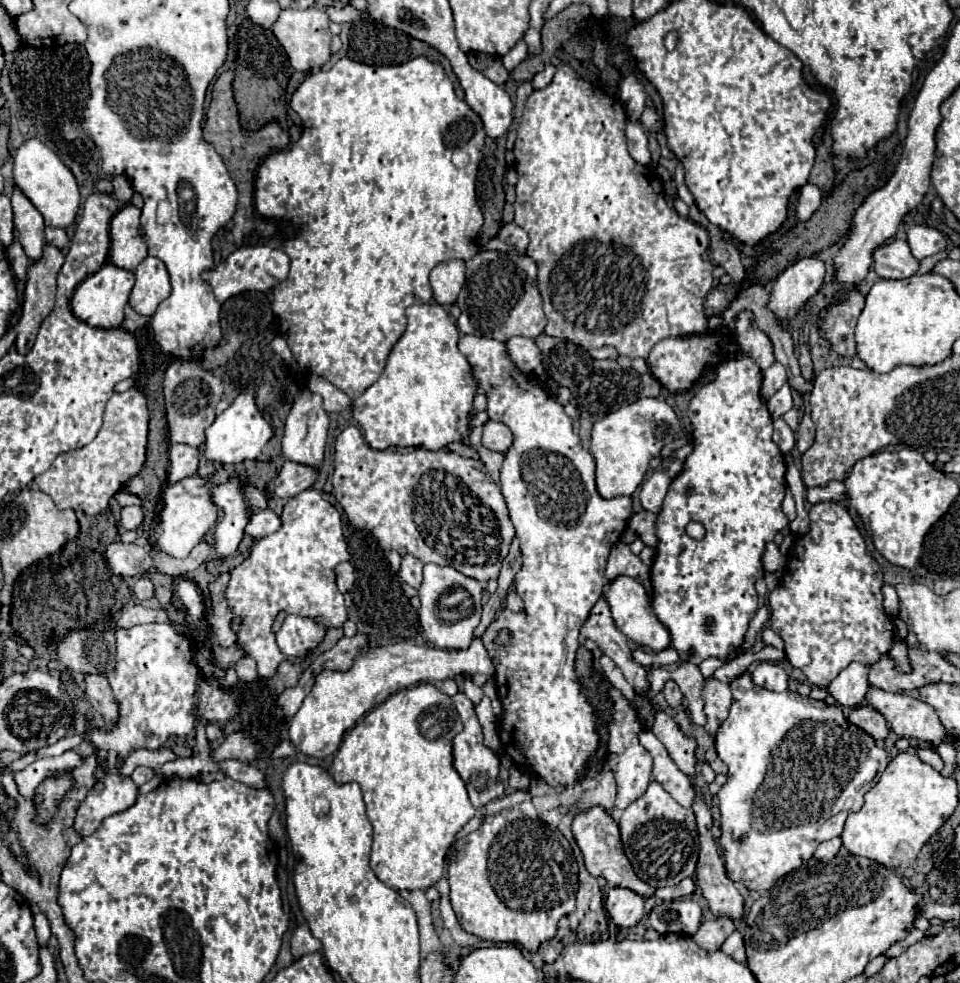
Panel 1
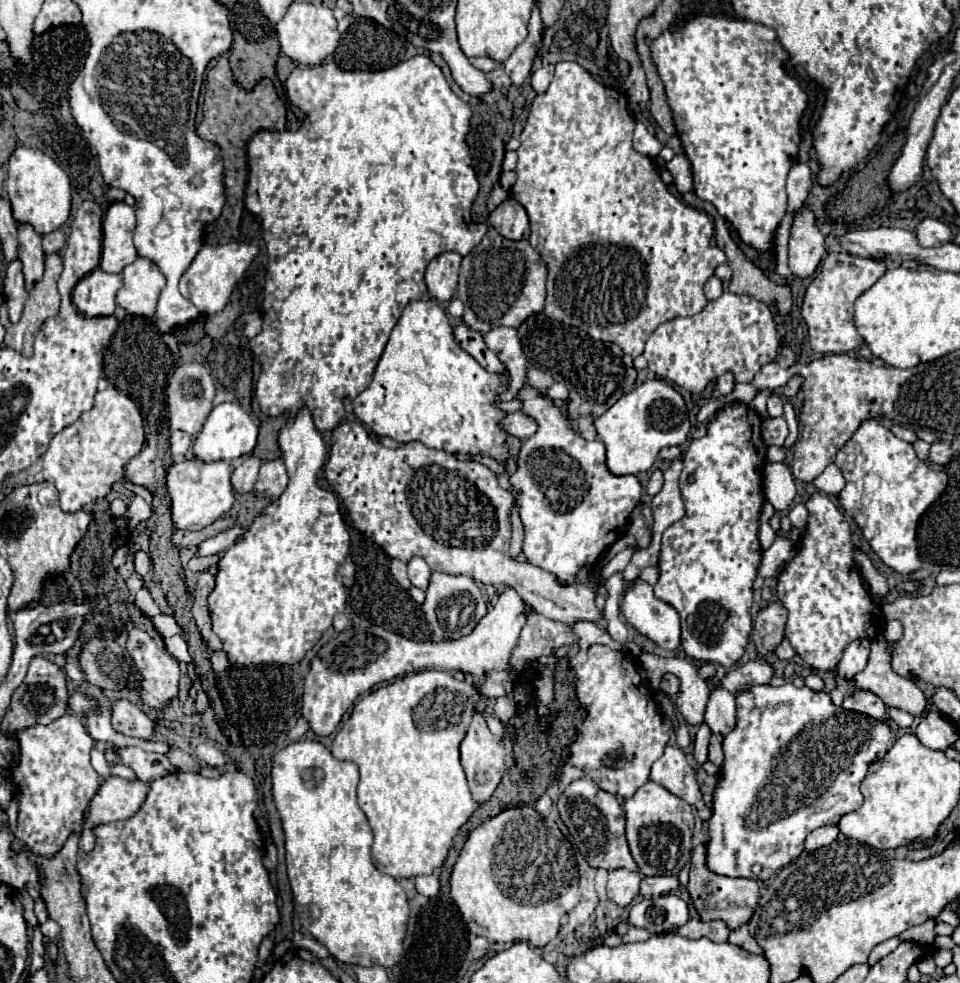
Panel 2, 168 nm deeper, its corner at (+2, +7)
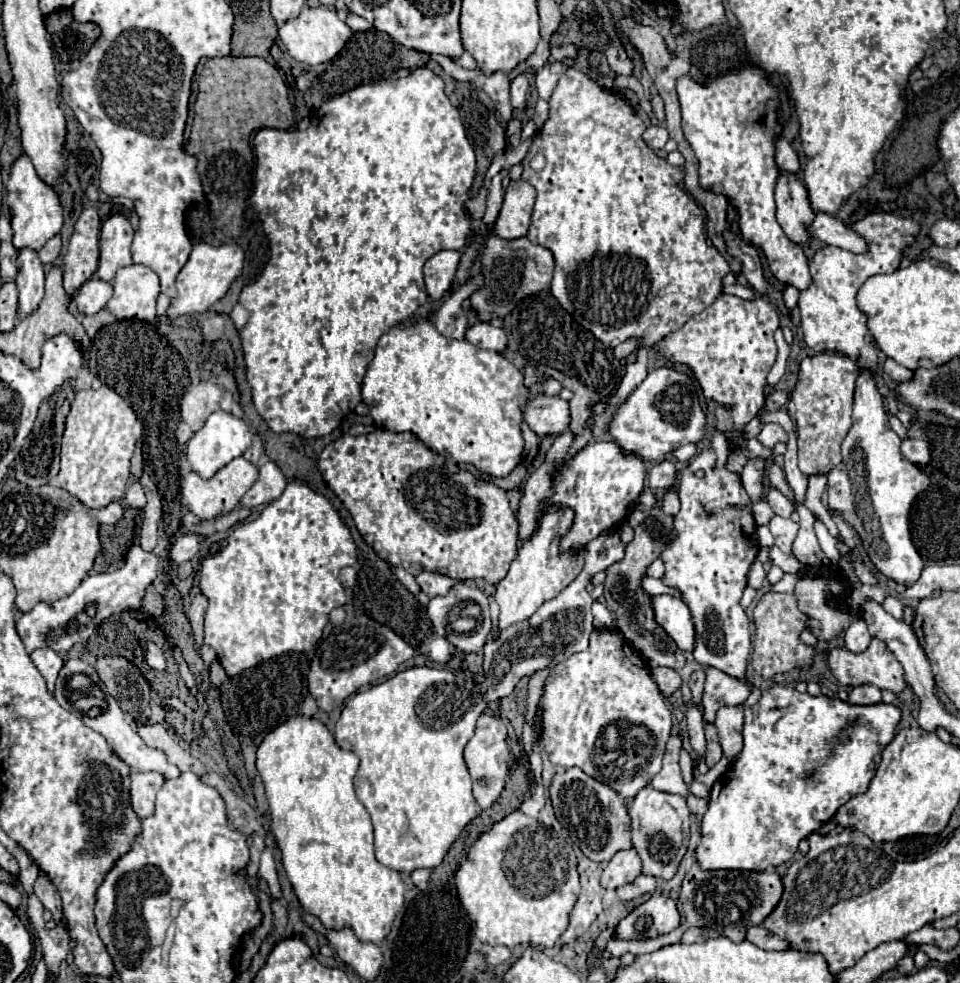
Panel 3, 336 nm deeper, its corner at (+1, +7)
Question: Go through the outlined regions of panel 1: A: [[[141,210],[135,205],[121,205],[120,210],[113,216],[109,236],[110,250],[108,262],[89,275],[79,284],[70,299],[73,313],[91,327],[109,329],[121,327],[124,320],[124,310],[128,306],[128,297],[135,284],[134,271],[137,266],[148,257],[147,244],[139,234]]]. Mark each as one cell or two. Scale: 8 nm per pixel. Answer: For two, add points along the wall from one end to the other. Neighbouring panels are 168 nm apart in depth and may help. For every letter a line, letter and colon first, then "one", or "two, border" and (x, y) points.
A: two, border (108, 262), (121, 268), (133, 272)

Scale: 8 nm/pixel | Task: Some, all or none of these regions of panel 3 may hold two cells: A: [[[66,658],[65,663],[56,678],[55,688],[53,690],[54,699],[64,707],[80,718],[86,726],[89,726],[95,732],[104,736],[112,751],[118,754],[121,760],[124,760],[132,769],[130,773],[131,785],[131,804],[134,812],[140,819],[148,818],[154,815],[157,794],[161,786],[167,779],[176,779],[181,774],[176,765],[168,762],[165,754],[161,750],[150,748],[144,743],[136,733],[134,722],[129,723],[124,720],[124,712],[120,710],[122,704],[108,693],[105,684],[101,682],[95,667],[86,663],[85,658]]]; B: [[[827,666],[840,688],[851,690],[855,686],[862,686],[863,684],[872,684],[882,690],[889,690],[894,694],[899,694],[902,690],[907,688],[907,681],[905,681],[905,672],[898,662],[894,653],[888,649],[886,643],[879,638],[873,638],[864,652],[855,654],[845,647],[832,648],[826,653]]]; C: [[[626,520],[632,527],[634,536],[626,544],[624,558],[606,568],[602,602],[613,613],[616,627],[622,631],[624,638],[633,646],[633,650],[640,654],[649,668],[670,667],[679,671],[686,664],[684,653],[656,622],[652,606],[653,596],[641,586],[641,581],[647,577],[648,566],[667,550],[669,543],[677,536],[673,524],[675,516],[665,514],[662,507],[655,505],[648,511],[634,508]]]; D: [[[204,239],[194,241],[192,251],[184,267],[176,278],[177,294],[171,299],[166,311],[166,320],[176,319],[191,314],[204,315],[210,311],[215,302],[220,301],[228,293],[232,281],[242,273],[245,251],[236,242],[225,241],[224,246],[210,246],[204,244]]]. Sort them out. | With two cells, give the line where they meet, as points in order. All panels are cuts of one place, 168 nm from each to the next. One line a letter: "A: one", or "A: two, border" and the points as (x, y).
A: two, border (132, 770), (156, 771), (166, 779)
B: one
C: one
D: one

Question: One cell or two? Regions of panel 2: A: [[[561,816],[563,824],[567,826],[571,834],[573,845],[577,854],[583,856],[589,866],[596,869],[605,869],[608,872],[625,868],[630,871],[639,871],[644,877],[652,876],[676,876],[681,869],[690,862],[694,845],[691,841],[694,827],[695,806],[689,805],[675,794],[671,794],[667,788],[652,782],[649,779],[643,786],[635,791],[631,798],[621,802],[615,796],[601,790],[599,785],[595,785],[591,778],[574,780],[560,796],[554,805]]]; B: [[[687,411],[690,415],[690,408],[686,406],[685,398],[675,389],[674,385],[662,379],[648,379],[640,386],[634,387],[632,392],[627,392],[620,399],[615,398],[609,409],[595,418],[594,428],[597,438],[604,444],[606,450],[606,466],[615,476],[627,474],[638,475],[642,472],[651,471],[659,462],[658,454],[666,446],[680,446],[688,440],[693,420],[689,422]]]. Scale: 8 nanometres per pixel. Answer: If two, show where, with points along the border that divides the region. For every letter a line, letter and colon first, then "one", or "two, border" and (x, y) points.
A: two, border (622, 802), (621, 807), (625, 817), (625, 838), (630, 855), (638, 870)
B: one

